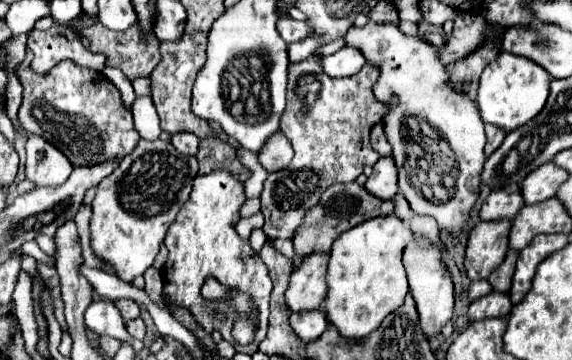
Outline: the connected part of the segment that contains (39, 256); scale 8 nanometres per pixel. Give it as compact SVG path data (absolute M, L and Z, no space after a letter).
M35 240L24 243L22 245L22 253L35 258L38 262L49 263L49 257L39 248Z

